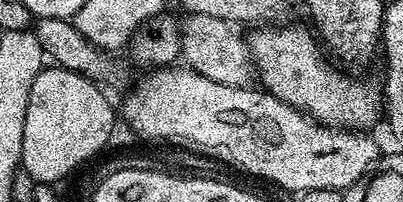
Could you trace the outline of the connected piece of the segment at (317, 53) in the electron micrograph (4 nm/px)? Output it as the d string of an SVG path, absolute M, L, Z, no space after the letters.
M260 25L252 36L247 36L248 54L255 74L260 74L263 90L327 127L368 129L379 115L381 118L382 95L377 88L375 91L366 80L355 79L355 74L333 65L309 28L308 32L304 27L286 26Z

